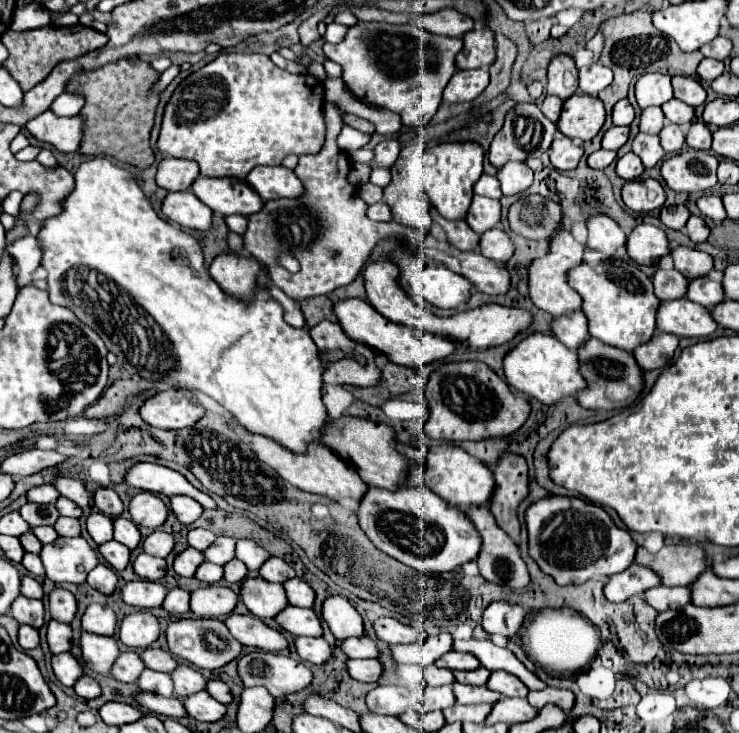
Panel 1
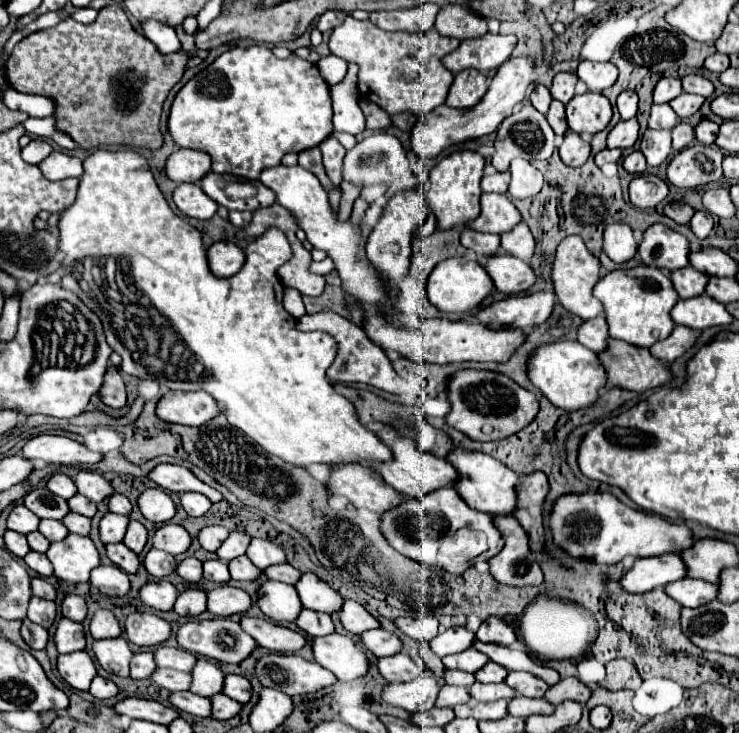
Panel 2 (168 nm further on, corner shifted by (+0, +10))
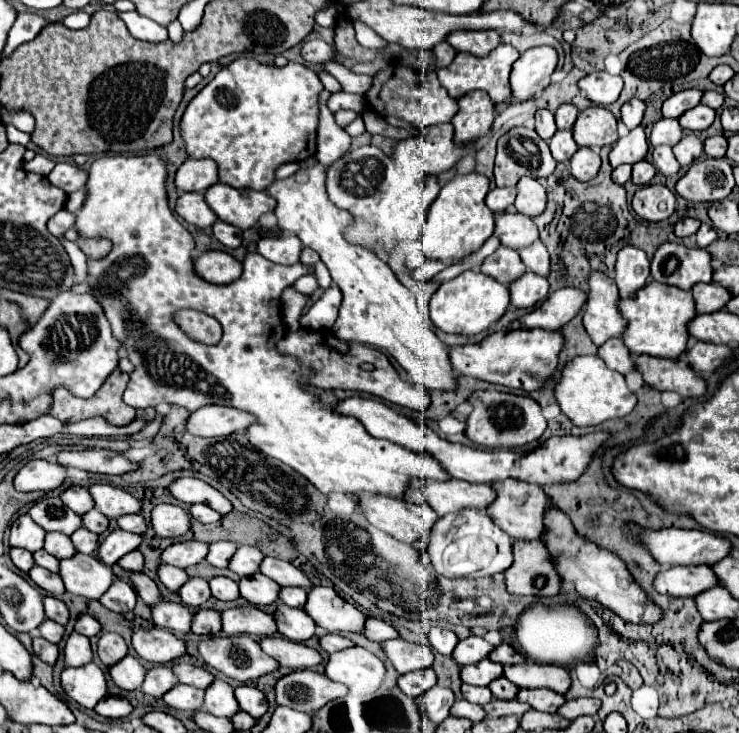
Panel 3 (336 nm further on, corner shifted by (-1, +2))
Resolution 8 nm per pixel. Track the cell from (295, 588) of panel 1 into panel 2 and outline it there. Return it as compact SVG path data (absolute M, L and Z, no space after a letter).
M304 573L296 583L296 591L302 605L312 611L334 613L342 605L342 597L330 585L320 581L314 573Z

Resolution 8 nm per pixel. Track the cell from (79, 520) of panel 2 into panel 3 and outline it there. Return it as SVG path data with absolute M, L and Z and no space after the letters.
M85 527L77 529L77 533L71 535L71 541L73 541L75 549L79 553L85 553L85 555L91 555L97 549L97 535L91 533L91 531L87 531Z

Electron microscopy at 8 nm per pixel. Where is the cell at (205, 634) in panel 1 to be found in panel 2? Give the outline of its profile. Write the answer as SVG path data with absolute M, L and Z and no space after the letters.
M228 617L192 619L192 621L184 623L184 625L180 625L180 629L176 633L176 641L178 641L178 645L182 649L186 649L186 651L190 651L194 655L216 659L220 663L240 663L256 647L256 641L248 633L244 633L236 621L232 621Z

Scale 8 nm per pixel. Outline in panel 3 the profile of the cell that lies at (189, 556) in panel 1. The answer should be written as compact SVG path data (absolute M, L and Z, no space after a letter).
M193 577L187 585L183 585L183 587L179 589L179 597L181 597L183 605L199 609L199 607L211 597L209 583L207 583L205 579L197 579L197 577Z

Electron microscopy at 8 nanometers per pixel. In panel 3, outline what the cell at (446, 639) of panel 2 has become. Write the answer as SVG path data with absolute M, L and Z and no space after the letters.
M467 637L463 641L459 641L459 649L455 649L453 659L459 665L473 665L479 663L481 659L489 657L489 653L495 649L495 645L487 643L481 637Z

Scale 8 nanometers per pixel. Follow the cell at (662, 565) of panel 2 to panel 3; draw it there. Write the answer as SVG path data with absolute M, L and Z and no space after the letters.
M707 565L697 567L667 567L655 579L655 589L675 597L697 597L699 593L719 587L719 579Z

